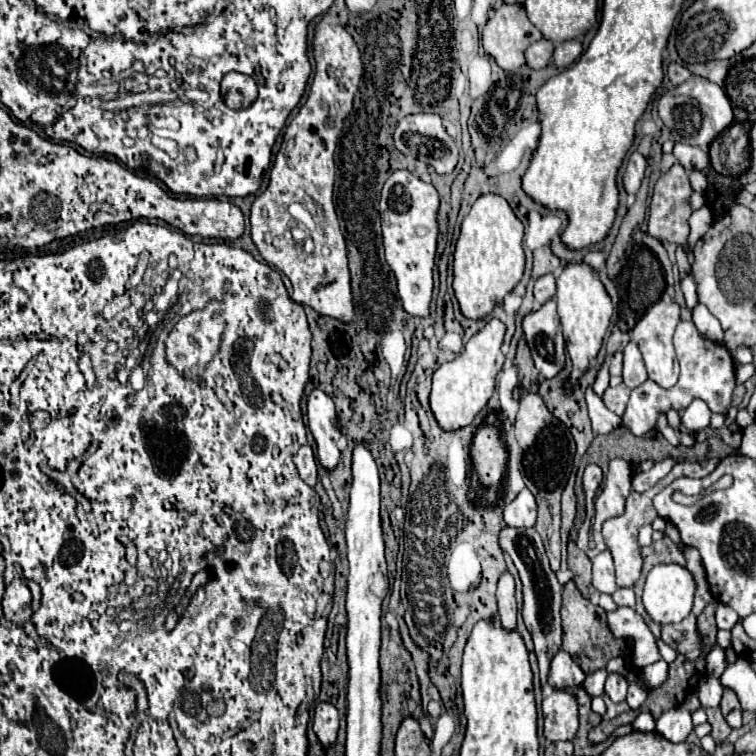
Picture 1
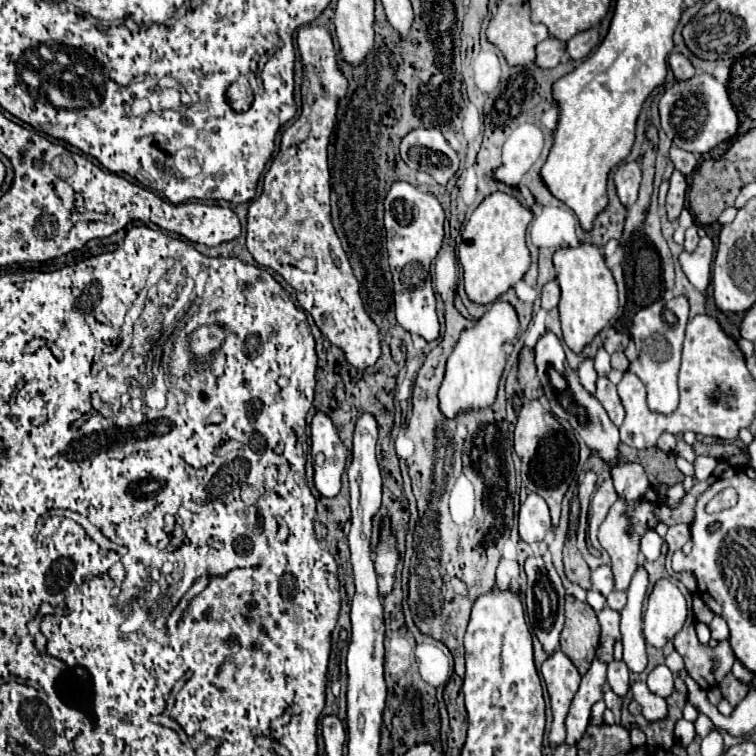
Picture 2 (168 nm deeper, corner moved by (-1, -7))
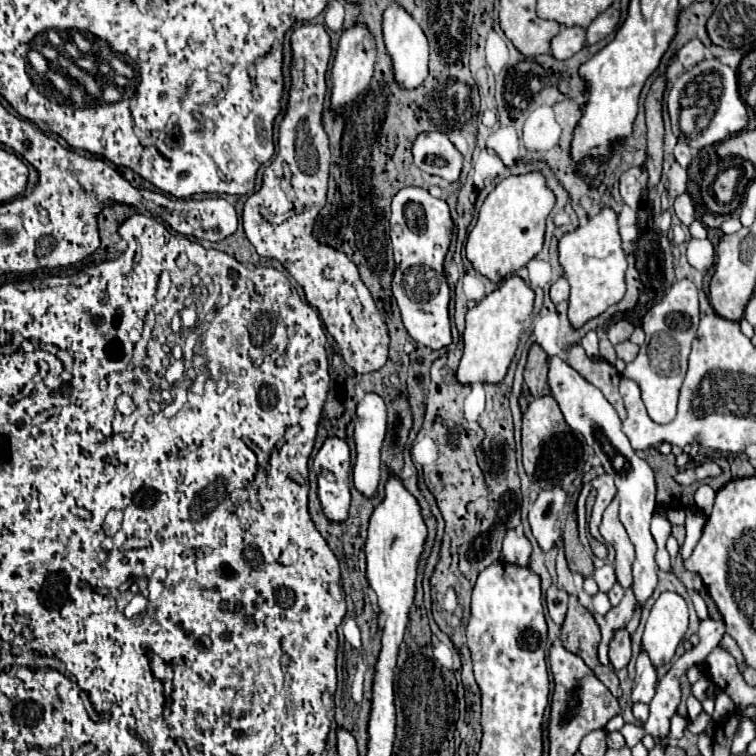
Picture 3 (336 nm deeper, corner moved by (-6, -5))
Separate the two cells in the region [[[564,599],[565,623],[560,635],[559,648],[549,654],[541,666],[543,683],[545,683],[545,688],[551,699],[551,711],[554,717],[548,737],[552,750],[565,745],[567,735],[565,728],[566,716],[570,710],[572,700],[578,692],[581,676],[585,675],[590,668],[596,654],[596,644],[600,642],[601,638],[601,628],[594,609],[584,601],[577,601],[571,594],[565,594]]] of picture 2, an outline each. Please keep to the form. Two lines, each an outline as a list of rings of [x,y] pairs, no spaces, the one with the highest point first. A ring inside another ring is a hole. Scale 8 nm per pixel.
[[[565,594],[564,599],[565,623],[560,635],[559,649],[570,658],[580,676],[583,676],[595,657],[601,628],[597,614],[588,603],[577,601],[571,594]]]
[[[559,648],[549,654],[542,663],[541,674],[551,699],[551,711],[554,720],[548,739],[551,749],[555,750],[557,747],[565,745],[567,735],[565,719],[572,700],[578,692],[581,676],[578,668]]]

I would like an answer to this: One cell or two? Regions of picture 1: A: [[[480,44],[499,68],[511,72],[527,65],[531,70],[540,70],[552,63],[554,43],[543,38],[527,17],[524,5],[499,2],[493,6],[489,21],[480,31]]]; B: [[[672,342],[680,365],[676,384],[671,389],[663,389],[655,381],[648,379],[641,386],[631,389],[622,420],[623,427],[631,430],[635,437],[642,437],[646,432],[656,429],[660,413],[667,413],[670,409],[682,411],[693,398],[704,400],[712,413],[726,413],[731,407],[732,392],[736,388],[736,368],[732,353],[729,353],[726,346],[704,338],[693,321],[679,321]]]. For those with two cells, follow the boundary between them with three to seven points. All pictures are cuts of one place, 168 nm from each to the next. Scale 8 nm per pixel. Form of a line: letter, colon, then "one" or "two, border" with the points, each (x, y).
A: two, border (543, 38), (534, 41), (524, 50), (523, 54), (526, 64)
B: one

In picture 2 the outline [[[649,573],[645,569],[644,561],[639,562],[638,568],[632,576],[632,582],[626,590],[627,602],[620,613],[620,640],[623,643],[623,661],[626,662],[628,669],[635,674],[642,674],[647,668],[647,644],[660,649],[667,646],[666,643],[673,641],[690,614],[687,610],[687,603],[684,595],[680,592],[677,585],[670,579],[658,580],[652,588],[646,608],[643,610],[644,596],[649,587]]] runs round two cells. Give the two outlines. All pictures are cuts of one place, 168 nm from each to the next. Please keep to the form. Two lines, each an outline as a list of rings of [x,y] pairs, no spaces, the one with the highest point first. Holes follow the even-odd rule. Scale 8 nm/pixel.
[[[644,561],[639,562],[626,590],[627,602],[620,613],[620,640],[623,643],[623,661],[635,674],[647,668],[647,643],[643,635],[643,605],[649,587],[649,573]]]
[[[670,579],[658,580],[643,610],[643,635],[647,644],[660,649],[673,641],[690,614],[684,595]]]

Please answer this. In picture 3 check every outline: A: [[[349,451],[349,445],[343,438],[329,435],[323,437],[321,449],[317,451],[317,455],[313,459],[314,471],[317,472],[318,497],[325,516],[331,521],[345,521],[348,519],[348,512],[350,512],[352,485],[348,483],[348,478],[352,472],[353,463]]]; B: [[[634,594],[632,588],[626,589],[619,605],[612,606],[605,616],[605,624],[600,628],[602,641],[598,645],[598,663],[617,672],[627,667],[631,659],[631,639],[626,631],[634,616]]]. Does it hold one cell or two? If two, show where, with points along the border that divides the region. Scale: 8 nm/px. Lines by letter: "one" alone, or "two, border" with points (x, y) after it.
A: one
B: two, border (625, 629), (621, 628), (608, 643), (607, 655), (611, 667)

